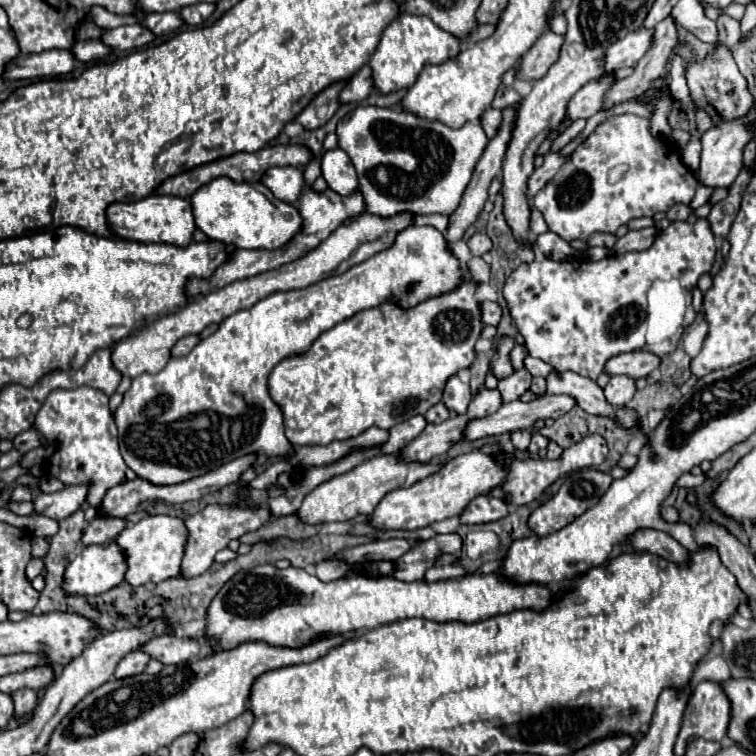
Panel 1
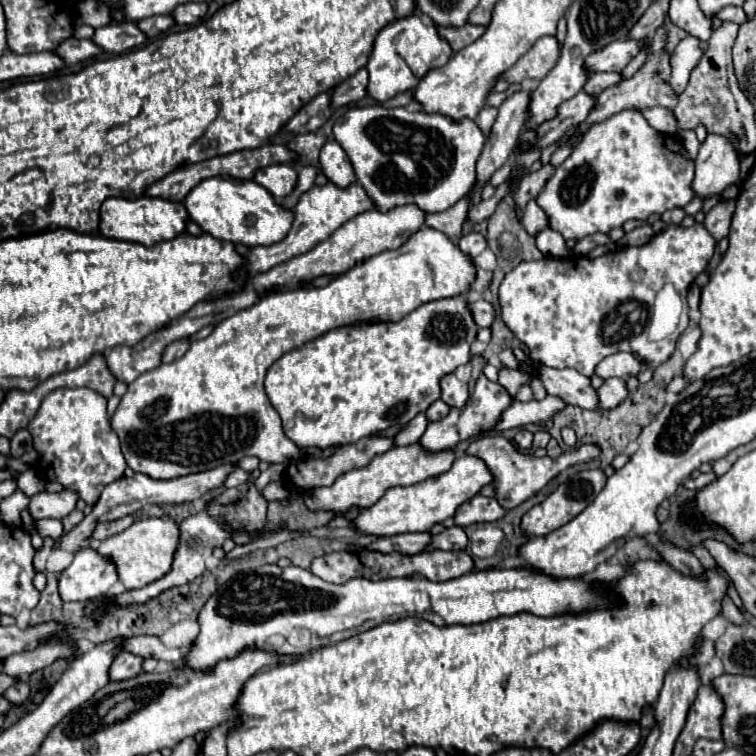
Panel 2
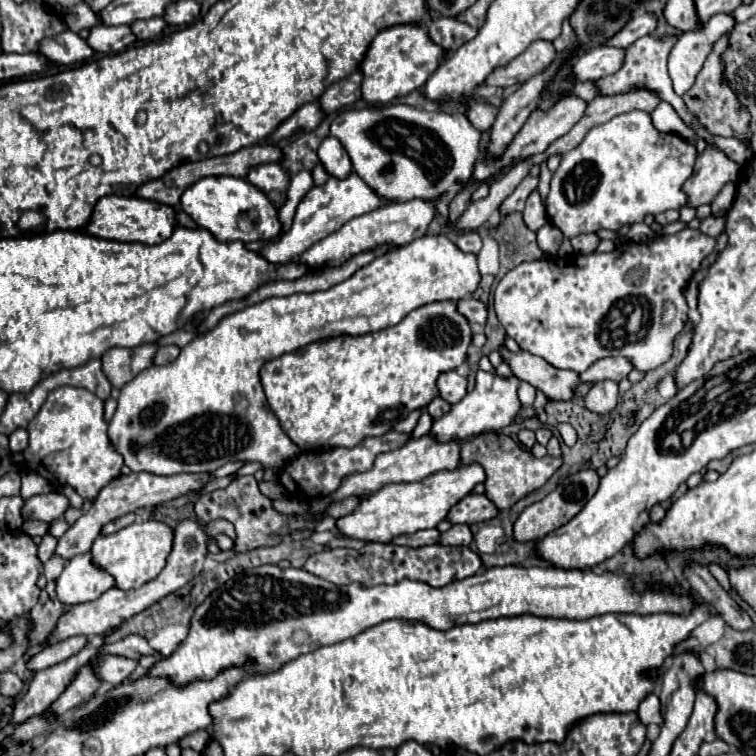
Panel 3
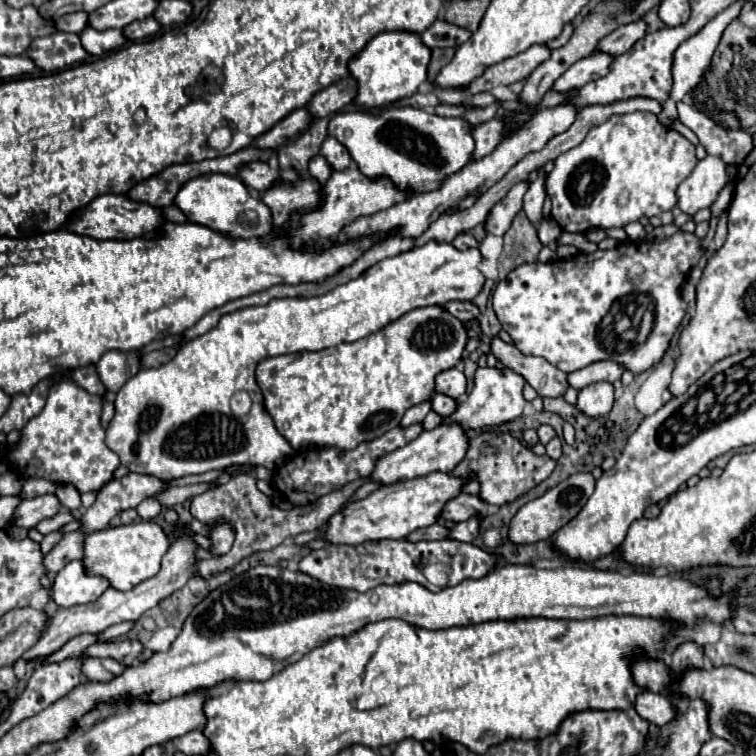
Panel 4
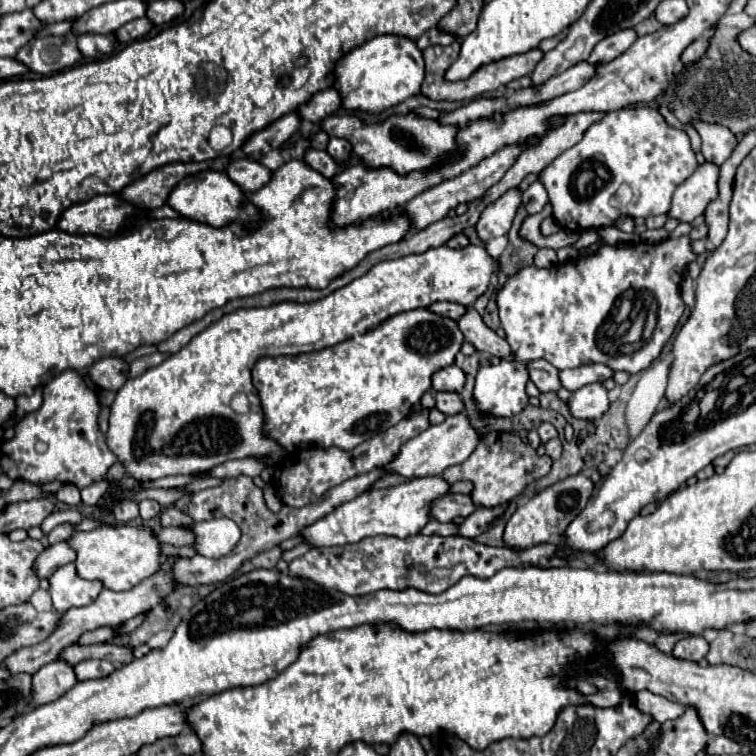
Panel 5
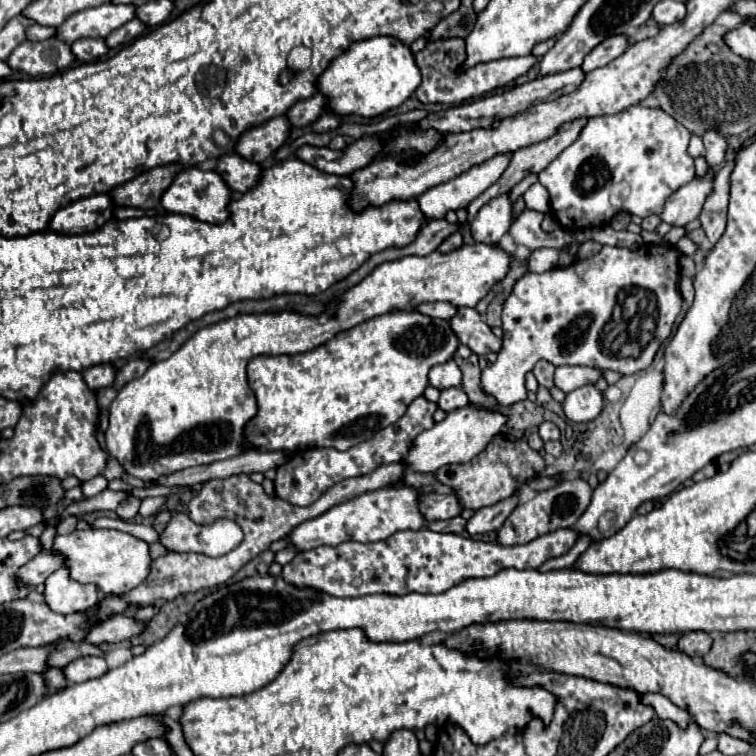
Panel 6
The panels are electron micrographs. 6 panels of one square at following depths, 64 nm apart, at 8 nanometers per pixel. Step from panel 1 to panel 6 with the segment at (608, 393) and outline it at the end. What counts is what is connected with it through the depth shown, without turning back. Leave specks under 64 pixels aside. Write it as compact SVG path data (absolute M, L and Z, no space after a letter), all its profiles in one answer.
M588 384L566 394L566 400L562 402L562 406L568 420L590 422L598 418L604 408L604 394L594 384Z

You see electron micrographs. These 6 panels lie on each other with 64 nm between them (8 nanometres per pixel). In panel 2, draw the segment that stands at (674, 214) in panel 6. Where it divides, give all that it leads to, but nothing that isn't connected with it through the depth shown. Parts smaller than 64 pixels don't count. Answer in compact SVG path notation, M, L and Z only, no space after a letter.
M708 134L696 158L696 176L692 188L698 196L708 198L724 192L738 182L740 150L738 140L720 134Z

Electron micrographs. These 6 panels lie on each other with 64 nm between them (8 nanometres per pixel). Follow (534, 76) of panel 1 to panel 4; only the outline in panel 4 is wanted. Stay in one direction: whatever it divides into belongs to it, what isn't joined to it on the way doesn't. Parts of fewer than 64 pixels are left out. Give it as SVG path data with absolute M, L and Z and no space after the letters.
M534 44L526 52L520 52L514 58L508 58L496 66L490 66L472 86L468 86L466 92L476 94L476 92L486 92L496 86L508 86L518 80L526 80L542 62L550 58L550 48L544 44Z

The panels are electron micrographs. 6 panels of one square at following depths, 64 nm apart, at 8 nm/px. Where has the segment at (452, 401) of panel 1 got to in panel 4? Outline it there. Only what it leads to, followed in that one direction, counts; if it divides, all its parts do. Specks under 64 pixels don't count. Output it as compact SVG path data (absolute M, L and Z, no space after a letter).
M458 368L440 372L436 376L436 392L460 400L460 396L464 396L466 392L466 376Z

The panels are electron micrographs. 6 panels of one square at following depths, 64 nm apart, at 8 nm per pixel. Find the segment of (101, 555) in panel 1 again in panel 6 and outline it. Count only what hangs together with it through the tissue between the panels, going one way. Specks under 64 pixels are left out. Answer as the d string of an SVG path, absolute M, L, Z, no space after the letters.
M62 566L46 580L46 604L58 614L74 614L86 608L92 608L98 598L98 586L94 584L80 584L70 578L70 570Z

